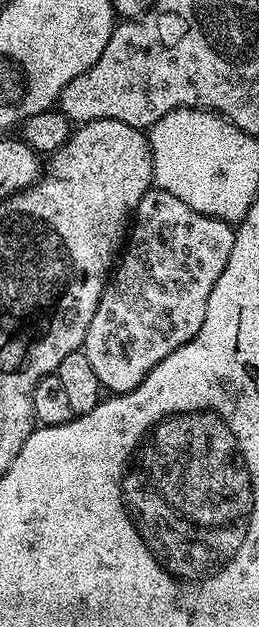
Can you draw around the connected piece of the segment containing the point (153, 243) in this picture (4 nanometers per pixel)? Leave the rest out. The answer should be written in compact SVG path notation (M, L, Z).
M151 187L145 192L143 199L139 199L137 210L133 212L131 224L127 230L127 240L115 262L111 276L105 282L105 290L99 299L99 307L95 307L95 315L91 315L91 323L87 327L83 352L87 355L91 368L95 370L95 375L100 381L108 388L110 385L113 391L132 391L140 388L149 372L158 363L167 355L171 355L171 351L175 351L180 345L193 339L199 327L203 327L203 315L207 315L207 301L215 283L219 283L219 275L223 275L223 267L227 267L227 259L231 259L231 247L234 243L235 229L230 222L220 221L218 217L195 211L195 207L187 207L183 199L175 199L175 195L171 195L165 189Z

